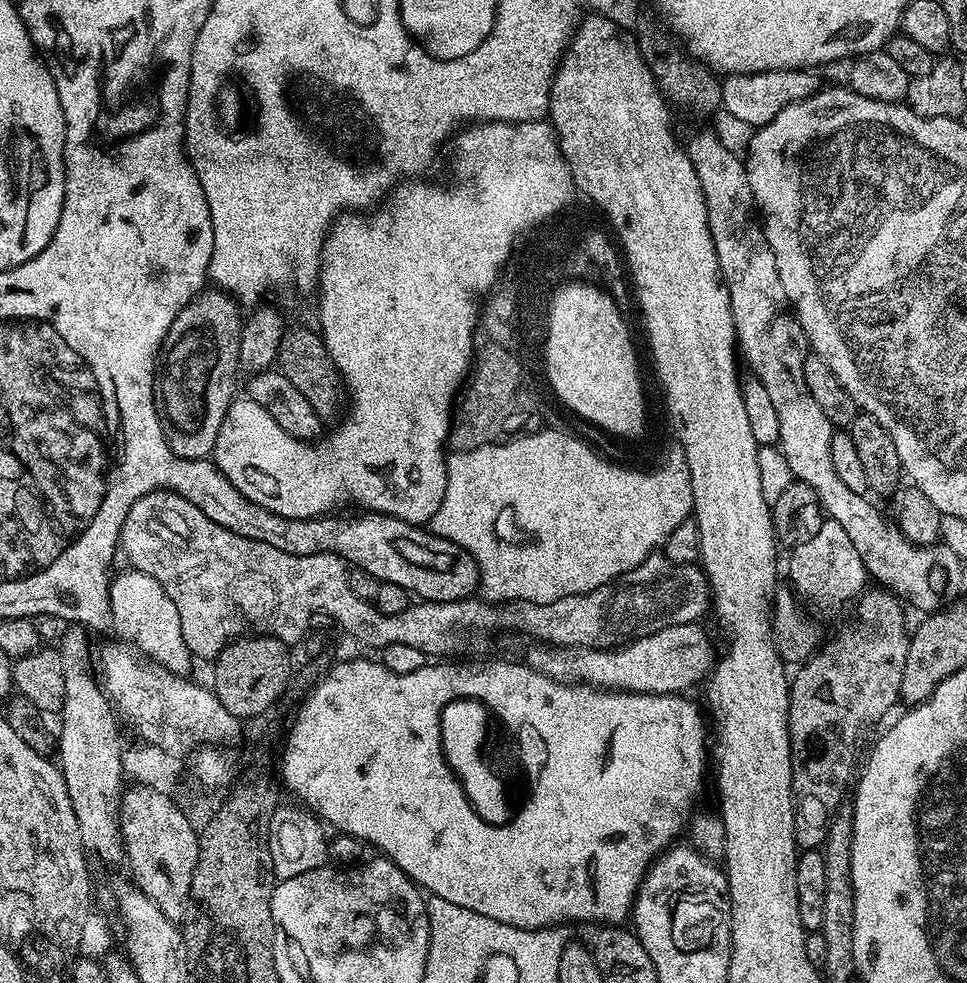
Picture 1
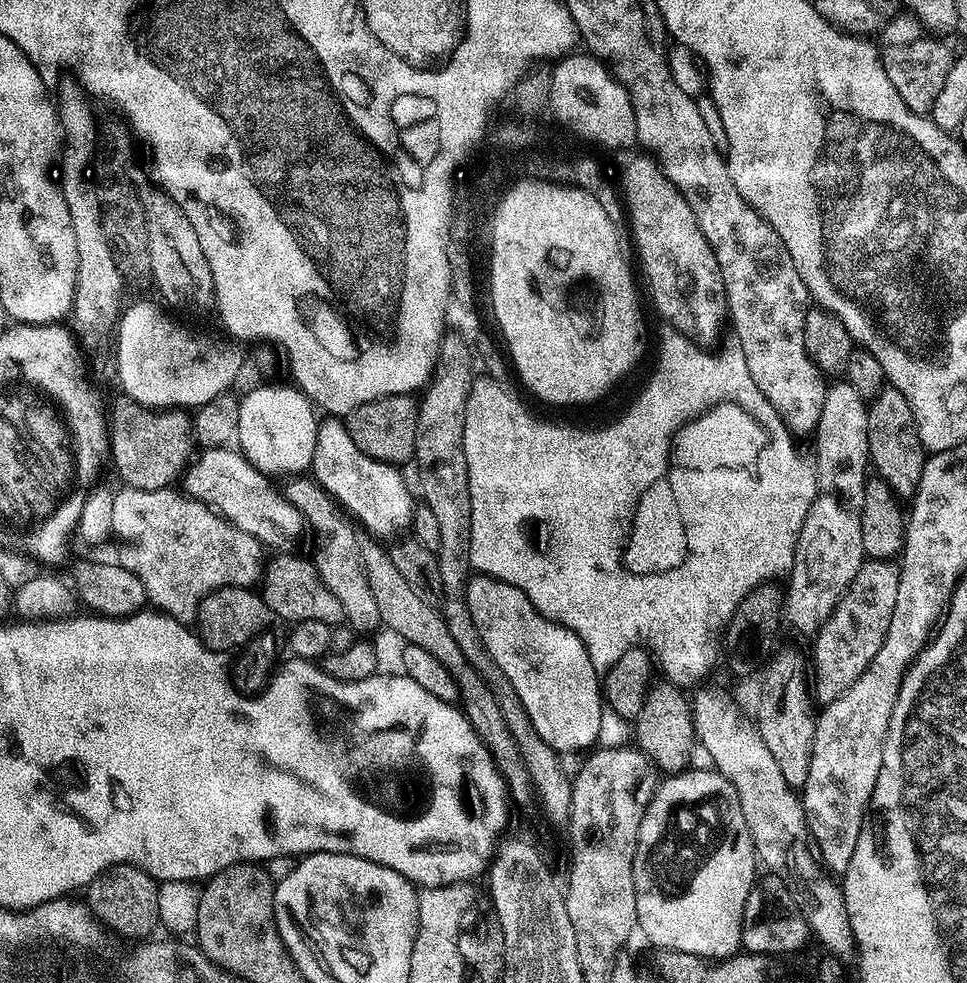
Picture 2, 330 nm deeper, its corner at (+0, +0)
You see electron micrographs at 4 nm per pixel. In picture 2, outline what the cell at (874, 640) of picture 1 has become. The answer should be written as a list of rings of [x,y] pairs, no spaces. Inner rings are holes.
[[[885,386],[868,404],[868,459],[875,475],[883,480],[897,497],[911,498],[922,478],[926,449],[918,438],[914,410],[897,388]]]

